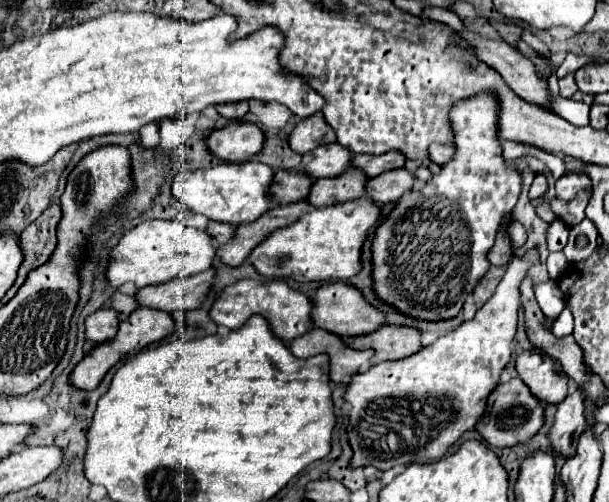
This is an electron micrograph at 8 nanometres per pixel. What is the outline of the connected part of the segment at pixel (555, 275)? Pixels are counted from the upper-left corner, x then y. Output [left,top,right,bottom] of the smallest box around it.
[546,251,568,280]

